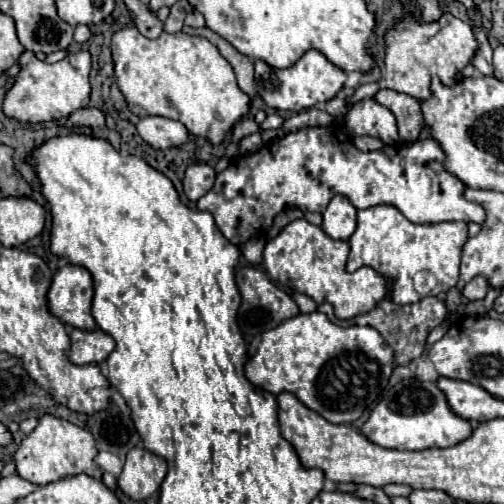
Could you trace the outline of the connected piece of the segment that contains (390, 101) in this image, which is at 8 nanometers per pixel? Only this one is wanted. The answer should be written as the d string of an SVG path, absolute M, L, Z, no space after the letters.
M379 90L375 94L375 100L395 114L401 142L413 144L419 132L423 130L423 116L419 112L419 102L413 96L407 96L403 92L397 94L395 90Z

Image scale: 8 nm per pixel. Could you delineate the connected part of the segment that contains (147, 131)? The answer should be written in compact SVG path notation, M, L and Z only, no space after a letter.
M145 116L137 122L139 136L153 148L173 148L187 142L189 132L181 122L161 118L161 116Z

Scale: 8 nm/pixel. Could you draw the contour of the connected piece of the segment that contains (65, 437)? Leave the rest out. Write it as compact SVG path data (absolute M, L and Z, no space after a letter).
M47 414L41 416L35 430L21 440L15 452L15 464L17 464L17 474L23 480L29 480L33 484L51 484L65 476L77 476L77 474L89 474L93 478L101 478L101 468L93 460L95 456L97 448L91 432L67 420L59 420Z

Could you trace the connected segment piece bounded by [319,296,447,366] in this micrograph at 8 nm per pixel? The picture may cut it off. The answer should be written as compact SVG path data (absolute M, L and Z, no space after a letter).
M427 296L427 298L423 298L421 302L409 304L409 306L399 306L399 304L393 304L389 298L383 298L371 312L359 314L359 316L355 316L355 318L351 318L351 320L339 320L339 318L333 314L331 304L327 304L327 302L323 302L323 304L319 306L319 310L321 310L323 314L327 314L327 318L329 318L333 324L339 324L339 326L351 326L351 324L373 326L373 328L385 338L385 342L393 348L395 362L397 362L399 366L405 366L405 364L409 364L411 360L415 360L415 358L419 358L419 356L423 354L427 334L429 334L435 326L439 326L439 324L445 320L445 316L447 316L445 304L443 304L441 300L437 300L437 298L433 298L433 296Z

